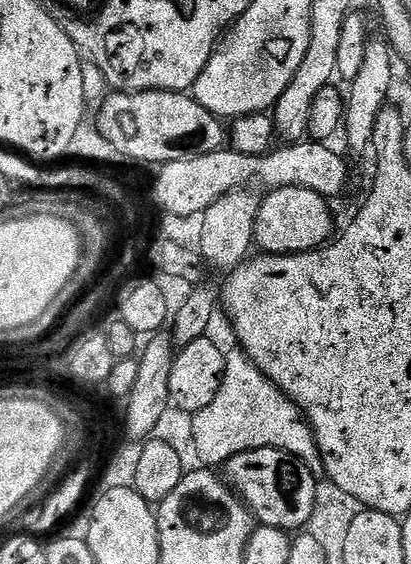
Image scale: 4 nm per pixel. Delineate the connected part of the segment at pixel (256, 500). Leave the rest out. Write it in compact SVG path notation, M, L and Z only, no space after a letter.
M256 448L240 452L222 468L228 486L246 503L251 514L263 526L298 532L309 527L316 508L316 488L319 479L302 459L276 448Z

